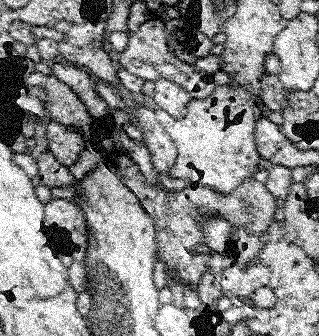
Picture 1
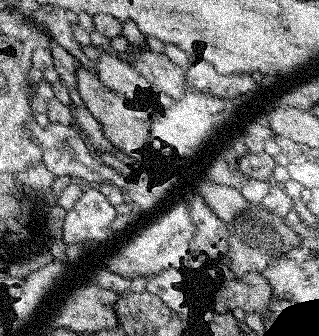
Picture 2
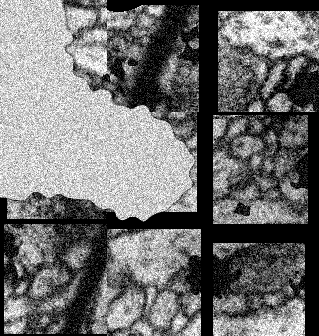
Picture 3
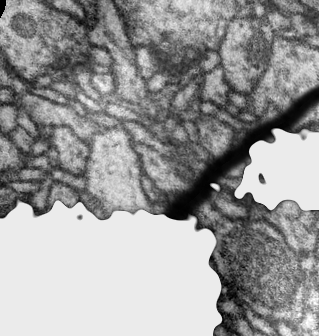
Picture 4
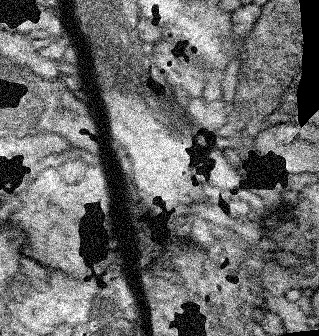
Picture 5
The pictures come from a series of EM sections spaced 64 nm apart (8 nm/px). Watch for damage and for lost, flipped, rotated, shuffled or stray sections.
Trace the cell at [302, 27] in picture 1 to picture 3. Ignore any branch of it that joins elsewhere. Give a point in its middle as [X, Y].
[100, 52]

